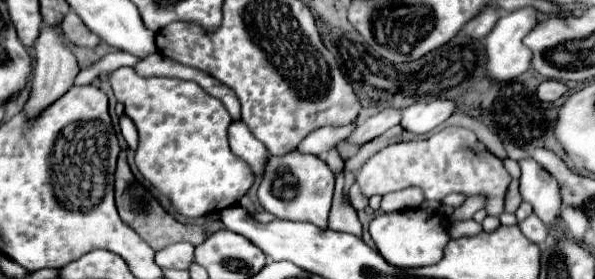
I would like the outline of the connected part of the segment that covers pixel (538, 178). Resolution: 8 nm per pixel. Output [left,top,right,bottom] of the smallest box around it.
[519,159,561,225]

